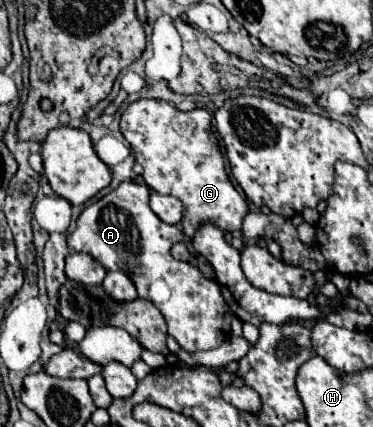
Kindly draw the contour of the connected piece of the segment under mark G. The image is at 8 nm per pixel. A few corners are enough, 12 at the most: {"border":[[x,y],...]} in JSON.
{"border":[[137,100],[121,132],[183,230],[241,230],[211,114]]}

